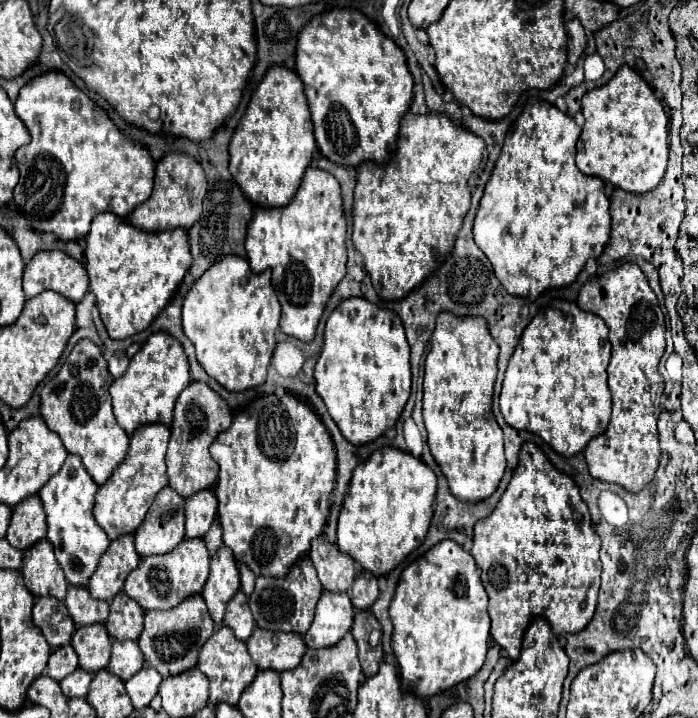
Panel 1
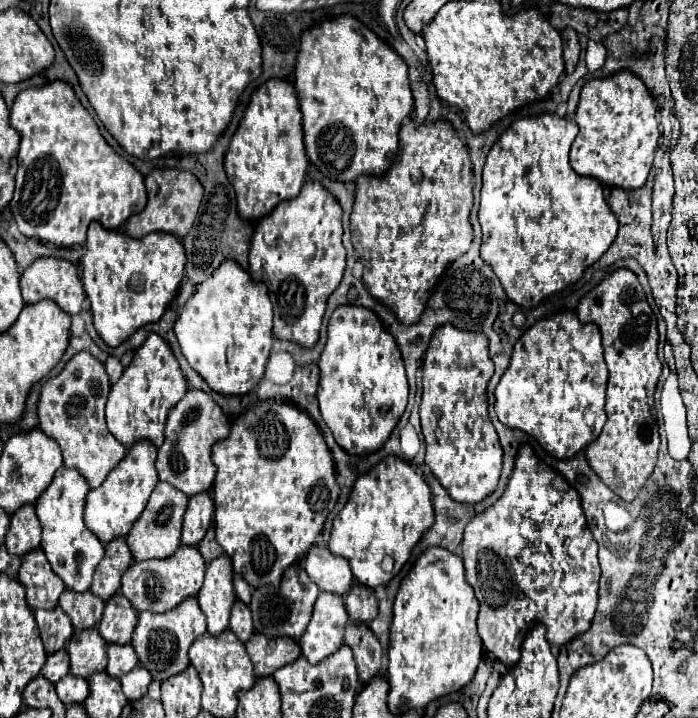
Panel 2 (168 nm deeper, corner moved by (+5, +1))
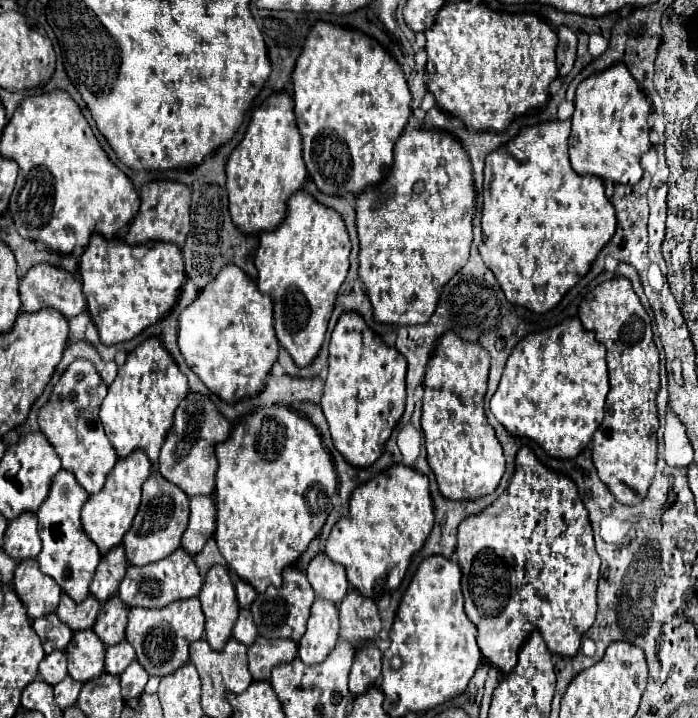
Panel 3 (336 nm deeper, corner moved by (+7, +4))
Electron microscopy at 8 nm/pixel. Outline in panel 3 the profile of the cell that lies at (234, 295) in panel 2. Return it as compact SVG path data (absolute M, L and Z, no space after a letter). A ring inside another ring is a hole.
M225 266L219 276L209 282L193 304L189 304L179 316L179 348L191 370L201 382L225 402L235 402L245 396L257 396L265 386L265 376L279 356L279 340L273 330L273 302L263 296L257 284L237 266Z

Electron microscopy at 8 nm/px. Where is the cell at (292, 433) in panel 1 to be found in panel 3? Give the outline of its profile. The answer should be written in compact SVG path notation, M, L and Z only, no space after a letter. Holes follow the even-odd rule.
M283 406L261 408L235 424L231 436L217 446L217 460L217 546L227 560L227 566L235 570L241 580L249 580L259 594L265 592L267 586L279 588L283 568L299 560L309 542L319 536L331 512L331 498L337 492L333 460L325 450L317 428L313 428L305 416Z

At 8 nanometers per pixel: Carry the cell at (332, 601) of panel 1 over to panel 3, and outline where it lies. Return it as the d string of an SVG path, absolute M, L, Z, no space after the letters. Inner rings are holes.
M317 598L311 608L307 632L299 642L299 658L305 664L321 664L339 640L339 610L333 602Z

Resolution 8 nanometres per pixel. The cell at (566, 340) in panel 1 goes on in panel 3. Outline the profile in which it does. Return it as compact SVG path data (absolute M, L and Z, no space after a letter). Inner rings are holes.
M569 318L567 322L547 332L525 336L513 348L505 364L499 388L491 398L491 412L507 428L509 434L535 440L549 456L575 458L591 442L595 430L603 422L607 394L609 394L609 378L607 378L605 346L595 340L593 332L581 326L579 318Z

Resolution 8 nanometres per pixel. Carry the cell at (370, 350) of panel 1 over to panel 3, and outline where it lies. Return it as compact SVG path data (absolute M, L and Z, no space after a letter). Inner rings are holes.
M345 312L331 334L329 344L329 374L325 380L325 392L323 392L323 414L327 418L333 444L337 450L349 460L349 464L357 468L369 468L383 452L383 444L389 440L395 424L403 416L405 410L405 372L407 362L405 358L391 346L387 346L375 332L371 332L357 312Z

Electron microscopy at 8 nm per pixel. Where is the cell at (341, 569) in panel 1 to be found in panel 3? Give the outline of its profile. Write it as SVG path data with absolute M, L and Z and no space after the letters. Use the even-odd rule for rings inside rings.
M317 554L309 562L305 574L315 596L333 604L339 604L349 590L345 568L341 568L341 564L333 564L325 554Z

